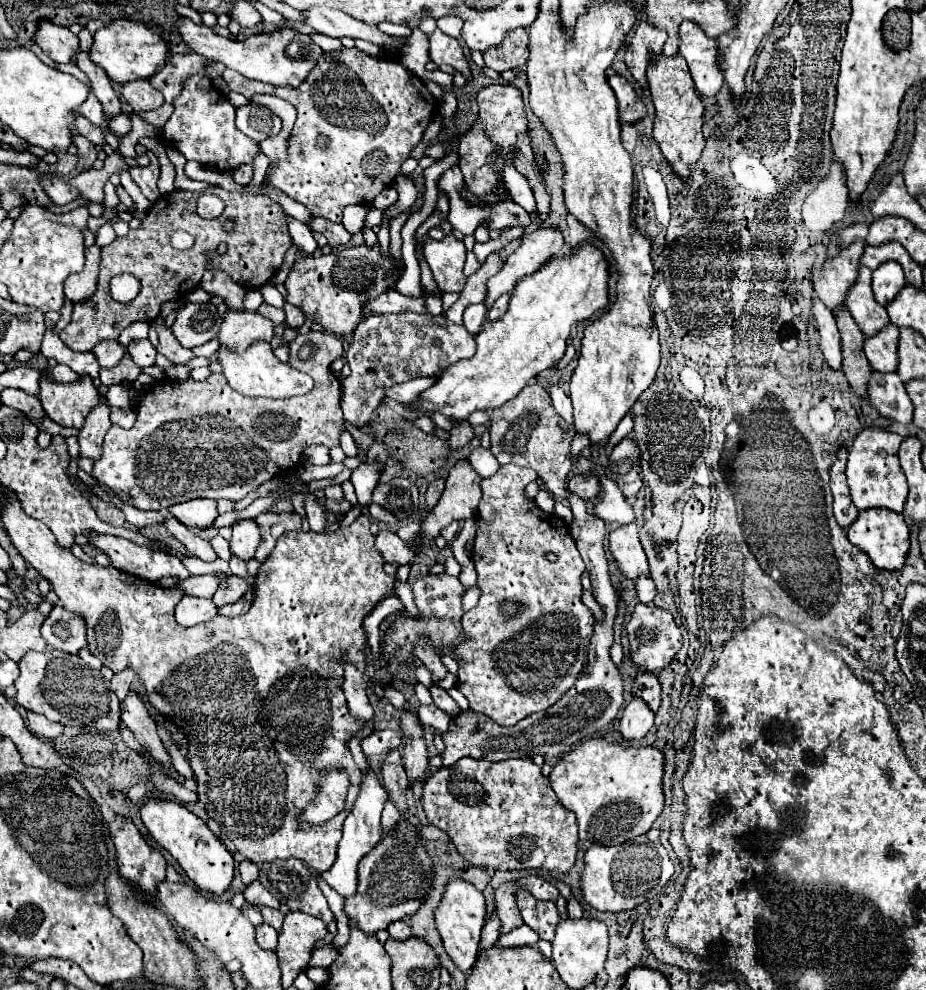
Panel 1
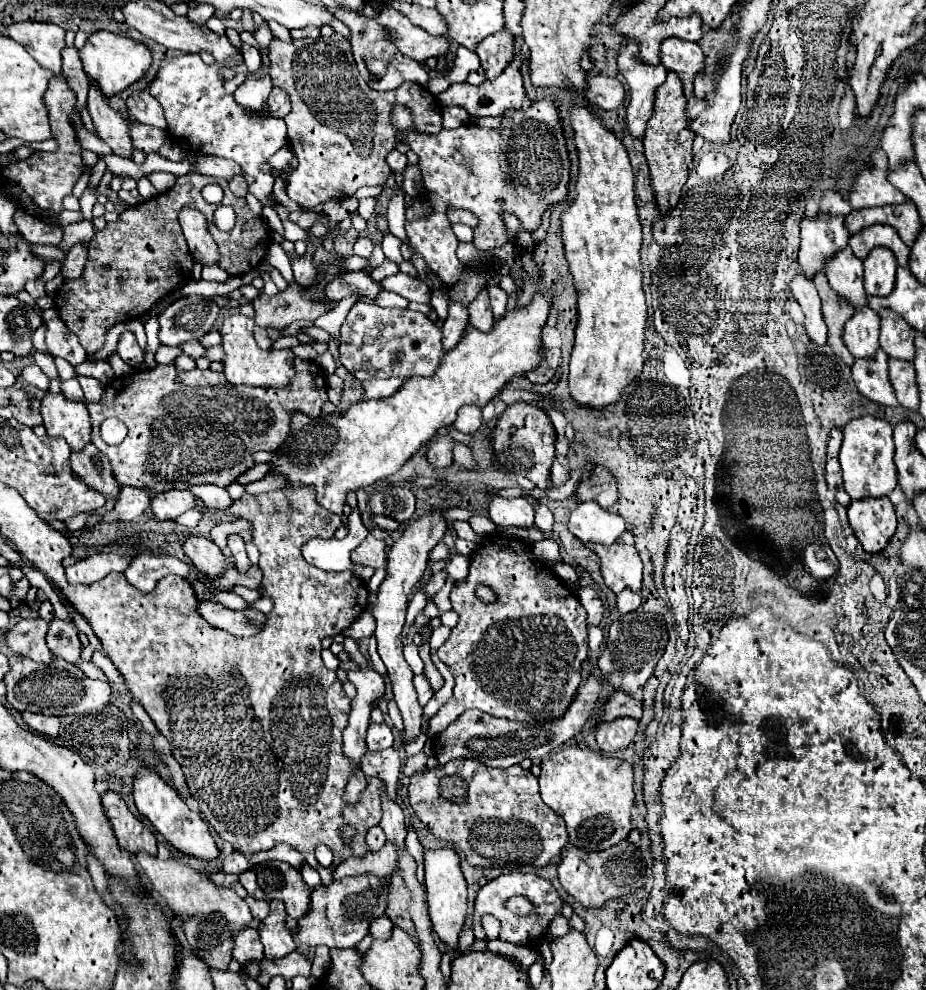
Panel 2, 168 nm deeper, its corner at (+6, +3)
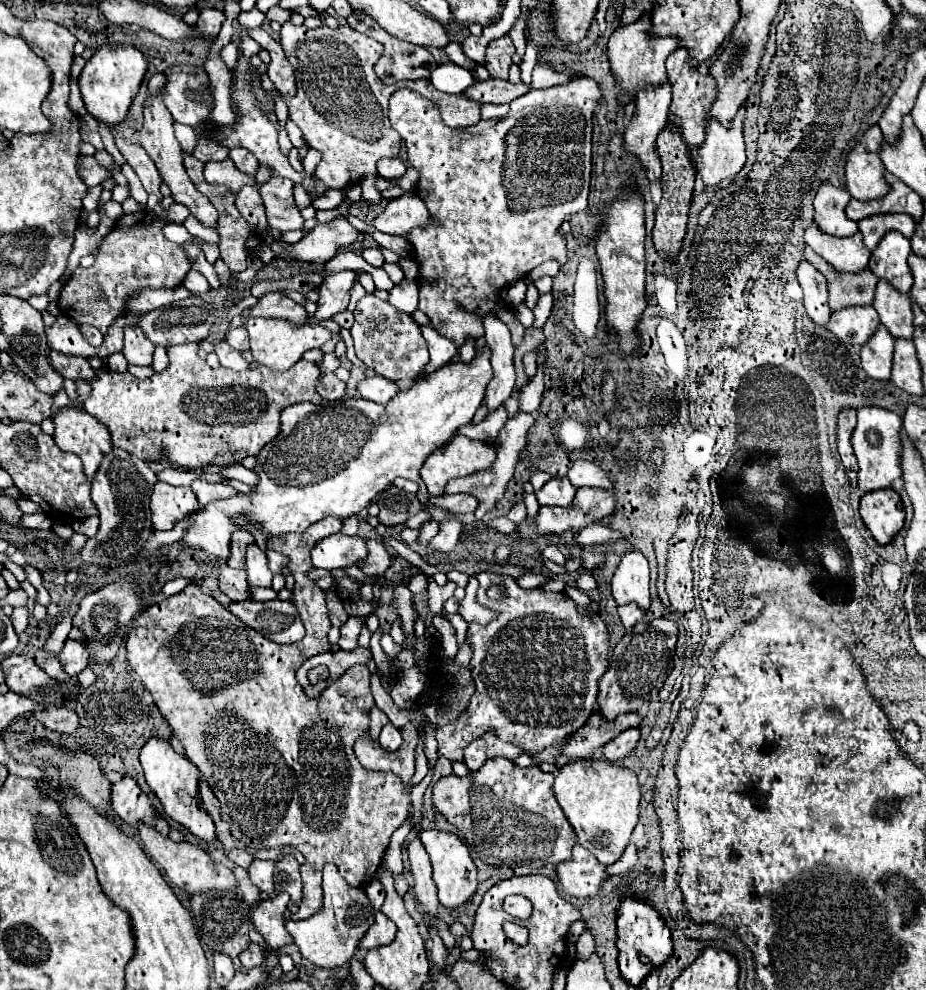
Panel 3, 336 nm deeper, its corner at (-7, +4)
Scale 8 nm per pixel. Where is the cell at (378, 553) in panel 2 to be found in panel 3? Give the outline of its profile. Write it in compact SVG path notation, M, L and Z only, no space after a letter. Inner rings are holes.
M370 539L368 543L368 555L366 559L362 559L362 563L356 563L364 575L382 575L386 571L386 567L392 563L392 557L386 551L386 545L382 541L374 541Z

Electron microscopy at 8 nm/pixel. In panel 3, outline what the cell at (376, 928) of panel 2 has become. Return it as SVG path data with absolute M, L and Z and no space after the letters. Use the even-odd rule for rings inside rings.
M378 911L374 925L366 931L366 935L364 935L364 939L362 939L362 943L358 947L364 949L364 951L370 951L374 947L392 943L394 937L396 937L396 925L382 911Z

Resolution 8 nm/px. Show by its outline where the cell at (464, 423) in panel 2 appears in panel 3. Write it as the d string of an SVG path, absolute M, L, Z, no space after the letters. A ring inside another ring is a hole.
M488 315L484 319L486 327L486 345L490 347L490 363L492 363L492 379L486 389L486 403L488 409L494 411L500 407L514 391L514 347L510 341L508 327L496 319L494 315Z

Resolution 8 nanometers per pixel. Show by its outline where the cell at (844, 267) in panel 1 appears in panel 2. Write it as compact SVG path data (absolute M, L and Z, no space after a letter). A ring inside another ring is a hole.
M821 214L815 220L803 218L801 222L801 248L799 248L799 268L809 280L817 272L825 272L825 260L847 246L851 234L845 228L845 216Z

